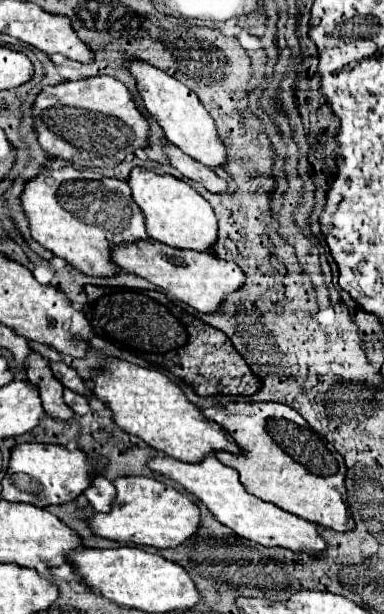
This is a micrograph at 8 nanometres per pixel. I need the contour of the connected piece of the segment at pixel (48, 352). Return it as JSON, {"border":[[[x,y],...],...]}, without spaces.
{"border":[[[29,341],[29,348],[32,351],[35,351],[39,354],[41,354],[43,357],[51,360],[51,361],[61,361],[60,354],[52,347],[40,344],[38,342]]]}

